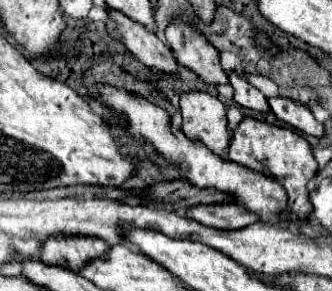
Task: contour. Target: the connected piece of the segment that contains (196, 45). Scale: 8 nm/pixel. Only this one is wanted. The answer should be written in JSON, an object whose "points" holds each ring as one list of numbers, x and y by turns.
{"points":[[172,22,166,28,166,42,174,52,174,58,180,66,192,70,206,84,228,84,228,76,220,66,218,50,198,32,192,24]]}

